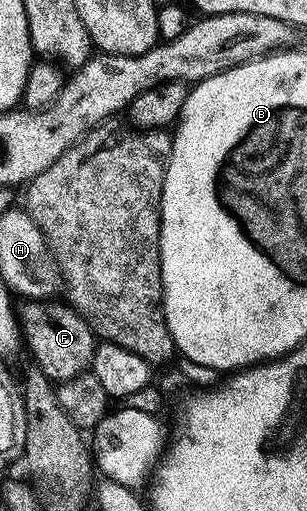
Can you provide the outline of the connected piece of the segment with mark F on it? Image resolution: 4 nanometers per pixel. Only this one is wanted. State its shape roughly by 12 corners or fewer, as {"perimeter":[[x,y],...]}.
{"perimeter":[[27,300],[22,335],[49,381],[94,363],[96,338],[77,309]]}

